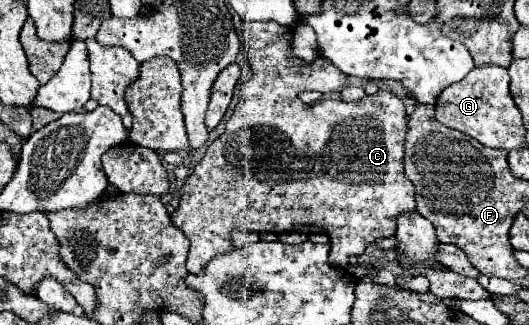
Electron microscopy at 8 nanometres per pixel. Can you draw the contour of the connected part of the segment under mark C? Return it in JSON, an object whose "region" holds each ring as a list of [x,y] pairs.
{"region":[[[243,22],[243,34],[245,34],[245,46],[247,46],[247,58],[251,62],[251,78],[245,82],[239,104],[235,108],[235,114],[227,120],[225,132],[211,142],[211,146],[207,148],[203,160],[193,168],[193,174],[185,180],[185,186],[181,188],[181,200],[179,206],[175,208],[175,212],[171,214],[171,222],[185,232],[185,236],[191,242],[189,248],[189,256],[187,256],[187,270],[189,272],[201,272],[199,268],[203,268],[213,256],[223,254],[233,250],[231,244],[231,228],[235,226],[243,226],[247,230],[253,232],[305,232],[305,234],[327,234],[331,238],[331,266],[337,268],[347,268],[349,256],[359,256],[363,254],[363,250],[373,244],[377,238],[387,238],[387,236],[395,236],[395,226],[397,226],[397,216],[403,210],[415,210],[415,194],[413,194],[413,184],[405,178],[403,174],[403,138],[407,132],[407,114],[405,114],[405,106],[403,102],[393,96],[391,92],[379,90],[373,96],[365,96],[357,102],[343,102],[343,100],[319,100],[315,104],[303,104],[299,100],[299,93],[304,90],[317,90],[321,94],[331,94],[331,92],[339,92],[345,84],[347,84],[347,76],[343,76],[331,62],[325,60],[325,64],[319,62],[309,62],[311,66],[307,66],[301,58],[297,58],[291,52],[291,26],[281,26],[275,22]]]}

